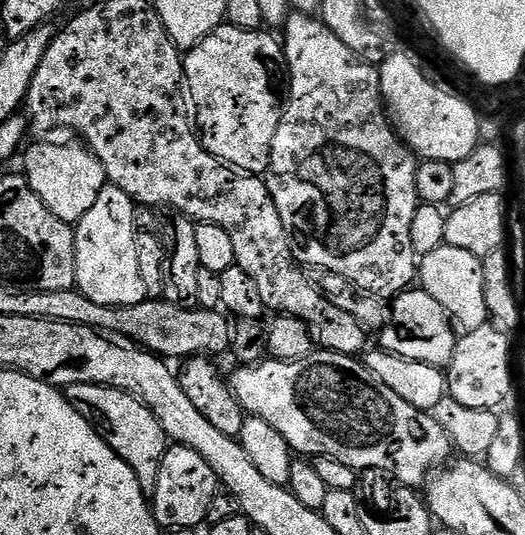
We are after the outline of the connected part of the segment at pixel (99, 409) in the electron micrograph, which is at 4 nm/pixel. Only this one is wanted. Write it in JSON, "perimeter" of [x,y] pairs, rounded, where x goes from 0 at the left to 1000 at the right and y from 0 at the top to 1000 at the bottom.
{"perimeter":[[[141,718],[124,729],[124,738],[143,764],[171,793],[181,794],[189,817],[255,879],[261,886],[261,901],[269,908],[269,916],[282,923],[293,921],[295,910],[299,908],[303,873],[322,836],[318,813],[301,781],[261,742],[250,740],[246,735],[232,733],[221,725],[202,725],[198,718]]]}

